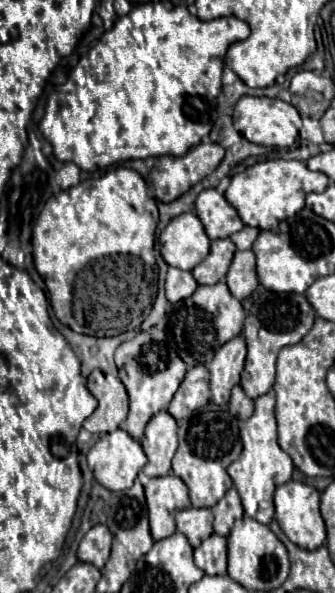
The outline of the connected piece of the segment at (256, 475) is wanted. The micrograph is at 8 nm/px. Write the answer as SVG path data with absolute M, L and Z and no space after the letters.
M268 391L266 395L256 399L254 415L246 421L240 421L240 439L242 439L244 451L242 451L240 459L236 459L228 467L228 475L232 477L232 483L242 499L246 515L260 521L262 525L268 525L274 519L274 501L272 501L274 489L278 485L286 483L294 471L294 463L292 463L290 455L284 453L278 445L274 403L276 403L276 395L274 395L274 391Z

